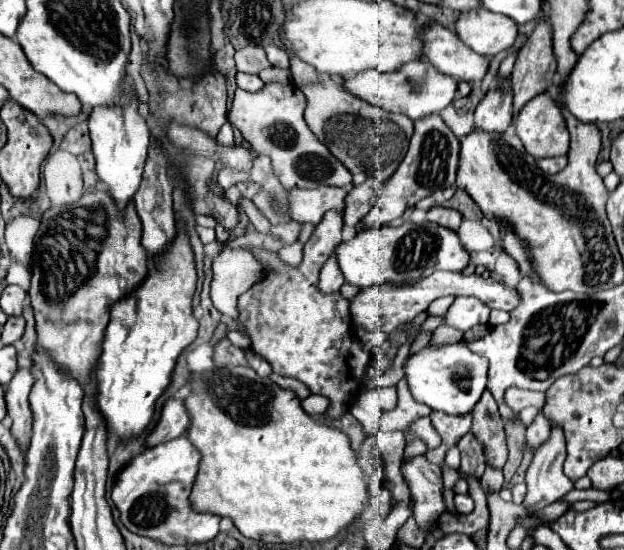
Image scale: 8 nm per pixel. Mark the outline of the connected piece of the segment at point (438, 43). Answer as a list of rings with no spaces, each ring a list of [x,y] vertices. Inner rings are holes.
[[[432,23],[420,31],[420,39],[424,41],[424,59],[428,59],[440,73],[468,83],[478,81],[486,75],[488,59],[464,47],[454,31]]]

